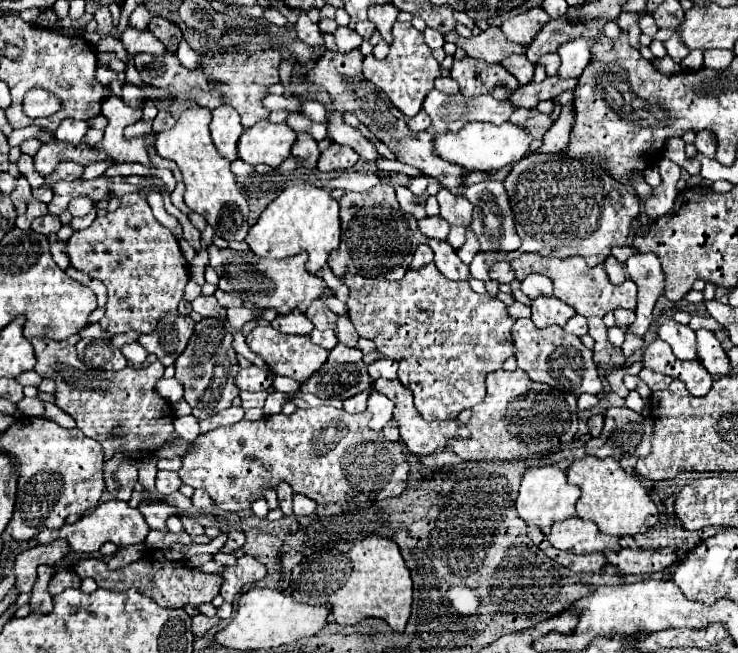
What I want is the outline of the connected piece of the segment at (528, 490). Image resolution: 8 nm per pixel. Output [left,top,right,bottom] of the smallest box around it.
[515,465,579,535]

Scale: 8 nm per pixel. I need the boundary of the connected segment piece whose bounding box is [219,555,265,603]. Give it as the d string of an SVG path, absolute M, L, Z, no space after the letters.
M243 555L237 559L237 565L225 565L223 571L219 571L219 577L223 579L221 597L231 603L245 583L265 577L265 565L261 565L261 561L257 561L253 555Z

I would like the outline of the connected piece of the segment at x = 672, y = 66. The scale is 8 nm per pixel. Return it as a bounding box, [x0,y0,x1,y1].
[652,55,682,75]

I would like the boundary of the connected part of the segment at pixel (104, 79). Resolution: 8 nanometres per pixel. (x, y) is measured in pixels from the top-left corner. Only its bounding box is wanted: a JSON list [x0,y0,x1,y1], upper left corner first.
[95,67,117,87]

